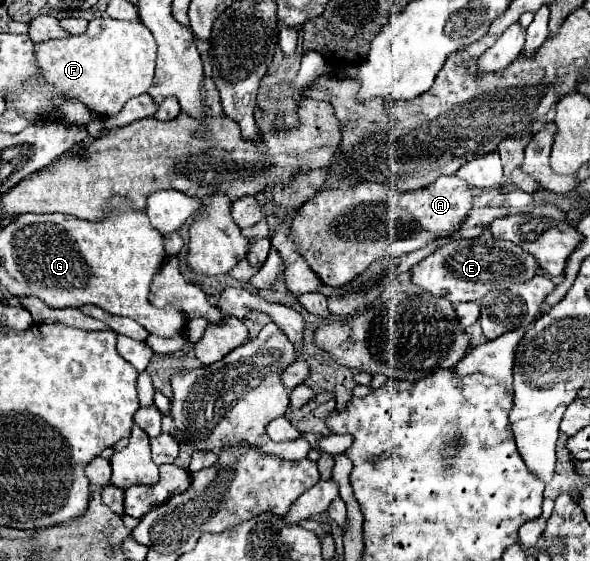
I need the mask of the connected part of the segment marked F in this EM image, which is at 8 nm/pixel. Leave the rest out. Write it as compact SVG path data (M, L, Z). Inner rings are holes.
M97 17L83 35L51 39L35 45L37 65L65 99L77 99L101 115L119 113L129 97L147 93L155 73L155 41L139 21Z

